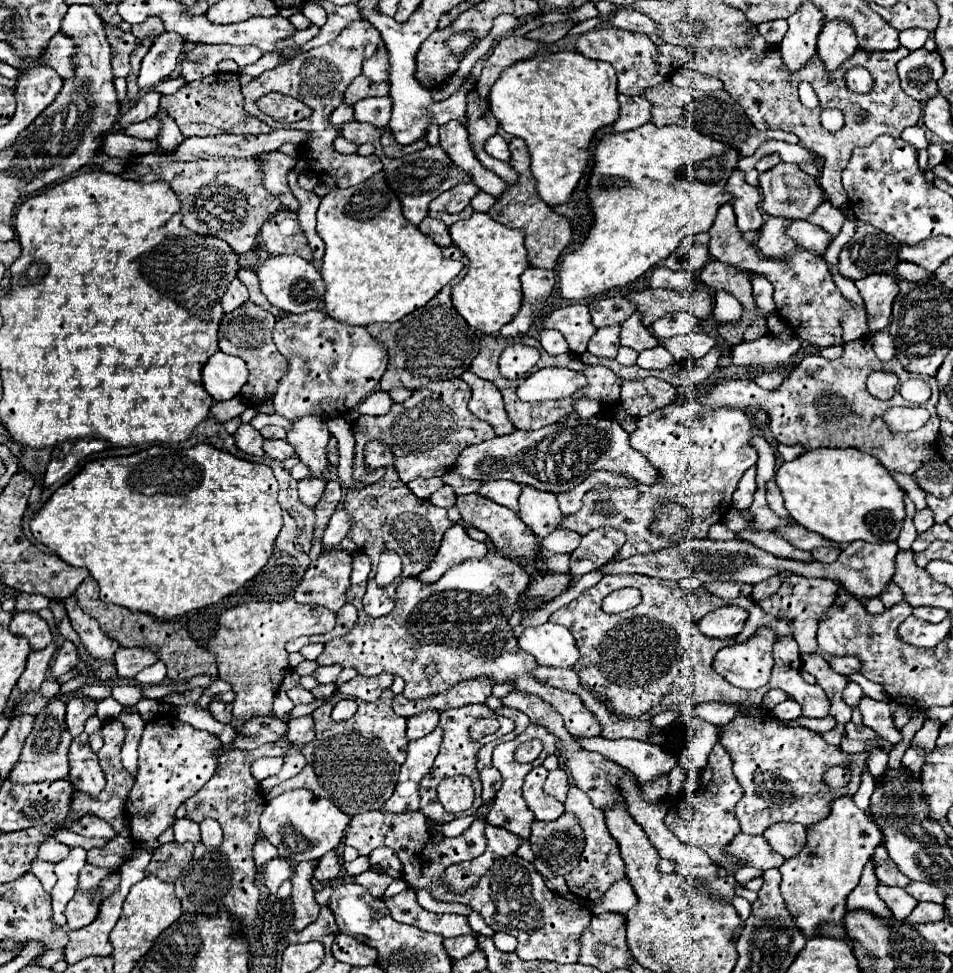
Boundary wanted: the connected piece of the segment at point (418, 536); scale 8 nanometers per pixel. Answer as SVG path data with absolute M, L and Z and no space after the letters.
M393 466L385 470L385 476L381 480L377 480L375 484L369 484L361 492L357 492L357 494L347 492L343 508L353 518L353 526L351 526L351 532L347 534L347 538L353 540L357 544L359 552L367 554L371 560L371 574L369 574L369 582L367 582L367 592L363 596L363 608L373 618L387 616L395 608L395 602L397 602L395 592L397 590L383 590L375 584L375 568L377 568L379 554L393 550L395 554L399 554L399 558L403 558L403 572L397 580L415 578L415 576L419 576L419 572L423 572L431 564L445 530L451 528L453 522L447 518L447 510L433 506L429 500L417 498L399 480Z

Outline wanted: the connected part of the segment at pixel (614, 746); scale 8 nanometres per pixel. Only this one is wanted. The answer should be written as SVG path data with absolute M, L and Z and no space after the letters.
M603 736L579 740L585 750L599 752L601 756L631 770L639 782L649 782L661 774L671 772L675 756L663 752L659 746L639 740L607 740Z

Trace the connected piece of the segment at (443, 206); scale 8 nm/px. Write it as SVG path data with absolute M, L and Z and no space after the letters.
M463 182L463 184L457 184L455 188L439 194L431 204L429 208L431 210L445 210L445 212L461 212L465 206L469 206L469 200L475 196L479 188L475 188L473 182Z

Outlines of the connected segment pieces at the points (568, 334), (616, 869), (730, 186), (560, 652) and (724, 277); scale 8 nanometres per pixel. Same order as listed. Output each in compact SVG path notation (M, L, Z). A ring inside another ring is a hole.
M571 304L557 308L545 318L545 328L559 330L575 354L583 354L587 350L589 338L597 332L591 322L587 304Z
M575 784L569 786L567 800L565 800L565 812L571 812L579 820L579 826L583 828L583 834L585 834L585 850L583 850L581 862L579 862L579 866L573 872L569 872L565 876L567 886L569 886L569 890L575 896L579 896L583 900L597 900L609 890L609 886L613 886L615 882L627 878L625 876L627 874L627 866L623 864L623 858L619 854L619 846L615 844L615 840L607 832L607 824L605 824L603 812L597 810L591 804L591 800L585 796L585 792L579 790Z
M735 170L729 176L725 188L733 196L731 204L735 208L737 228L741 232L759 230L761 224L763 224L763 216L761 216L761 210L759 210L759 202L761 202L759 190L753 188L751 184L747 184L743 172L739 172L739 170Z
M553 622L525 628L517 642L541 666L573 668L573 664L579 658L573 634L567 628Z
M711 260L705 268L703 268L703 282L707 286L711 286L713 290L727 290L731 292L742 306L747 310L753 308L755 300L753 300L751 274L749 272L739 272L737 268L731 268L727 264L719 264L717 260Z

